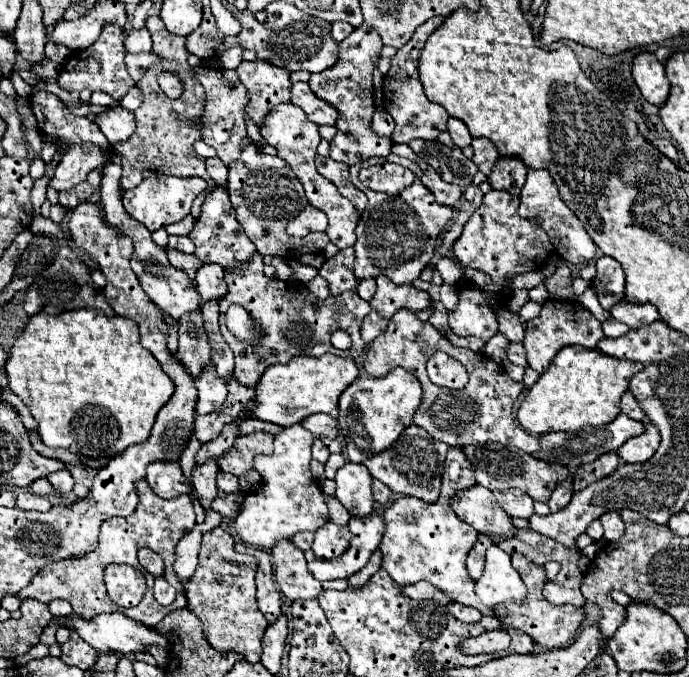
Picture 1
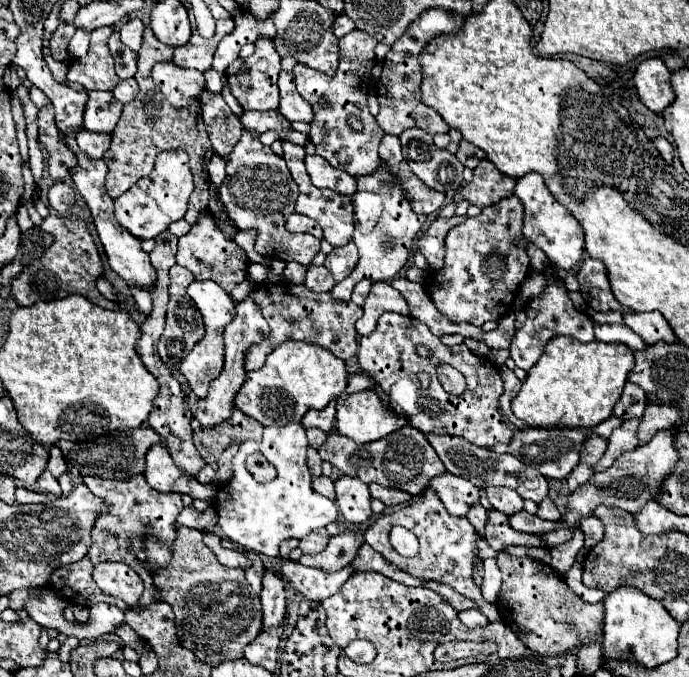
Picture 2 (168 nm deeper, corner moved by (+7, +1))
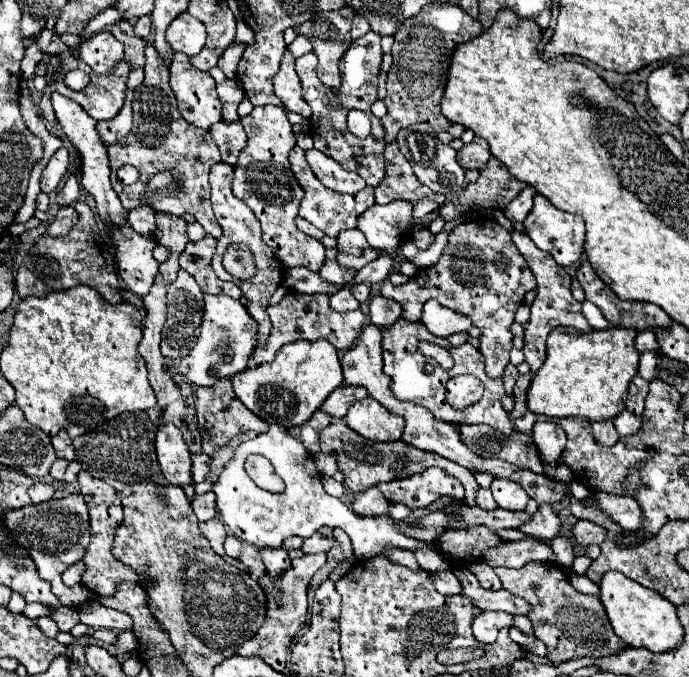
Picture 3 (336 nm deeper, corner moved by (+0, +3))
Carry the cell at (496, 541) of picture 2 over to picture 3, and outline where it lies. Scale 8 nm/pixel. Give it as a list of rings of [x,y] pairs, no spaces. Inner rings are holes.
[[[478,488],[478,492],[476,492],[476,504],[480,508],[486,508],[486,510],[494,510],[496,508],[496,502],[494,502],[492,492],[488,488]]]

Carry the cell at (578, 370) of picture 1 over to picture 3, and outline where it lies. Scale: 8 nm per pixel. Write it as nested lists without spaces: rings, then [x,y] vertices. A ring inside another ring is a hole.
[[[554,328],[548,336],[548,358],[534,374],[528,388],[528,408],[534,414],[564,418],[582,416],[586,420],[612,420],[626,404],[628,384],[638,374],[640,354],[634,348],[634,328],[606,328],[578,332],[574,328]]]

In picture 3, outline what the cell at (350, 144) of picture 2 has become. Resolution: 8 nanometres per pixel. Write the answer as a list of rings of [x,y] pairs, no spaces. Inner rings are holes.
[[[374,32],[364,34],[362,38],[354,40],[346,54],[340,60],[340,72],[342,72],[342,86],[338,90],[326,88],[316,78],[316,60],[314,54],[304,54],[296,58],[296,74],[302,82],[304,100],[312,108],[310,118],[310,136],[314,138],[314,148],[336,160],[344,170],[352,170],[360,174],[368,186],[378,186],[384,178],[384,130],[380,120],[370,112],[370,106],[376,102],[376,84],[378,84],[378,72],[382,62],[382,48],[380,48],[380,36]],[[350,110],[362,110],[372,120],[372,132],[366,138],[358,138],[348,132],[346,128],[346,116]]]

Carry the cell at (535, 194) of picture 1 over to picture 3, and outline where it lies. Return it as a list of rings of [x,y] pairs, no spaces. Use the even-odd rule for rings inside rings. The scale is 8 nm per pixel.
[[[536,194],[534,196],[534,208],[528,212],[528,216],[524,220],[524,228],[526,228],[526,234],[532,238],[532,242],[540,250],[548,252],[560,266],[572,266],[572,264],[580,262],[580,258],[584,254],[584,234],[586,234],[584,220],[580,216],[558,210],[544,196]]]

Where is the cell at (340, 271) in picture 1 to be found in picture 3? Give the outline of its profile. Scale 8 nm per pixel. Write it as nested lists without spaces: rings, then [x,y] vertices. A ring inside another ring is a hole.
[[[344,230],[338,236],[338,262],[344,268],[352,268],[352,270],[360,270],[366,264],[370,264],[372,260],[376,260],[376,256],[380,256],[380,252],[376,252],[376,248],[370,248],[364,234],[360,230]]]

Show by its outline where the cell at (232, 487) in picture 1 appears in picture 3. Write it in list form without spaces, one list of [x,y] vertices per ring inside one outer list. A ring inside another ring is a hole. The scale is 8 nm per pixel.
[[[204,452],[192,454],[192,482],[204,482],[206,474],[208,474],[208,464],[210,464],[210,456]]]

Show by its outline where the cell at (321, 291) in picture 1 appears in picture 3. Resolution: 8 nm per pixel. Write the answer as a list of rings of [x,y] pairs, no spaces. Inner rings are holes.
[[[326,260],[322,270],[320,270],[320,276],[326,280],[326,282],[332,282],[332,284],[350,284],[356,276],[356,272],[350,272],[348,268],[342,268],[338,264],[338,260]]]

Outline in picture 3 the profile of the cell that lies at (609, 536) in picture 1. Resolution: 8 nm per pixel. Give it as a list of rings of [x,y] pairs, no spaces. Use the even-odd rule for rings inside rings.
[[[578,520],[572,526],[572,534],[578,546],[590,546],[590,544],[600,544],[606,538],[606,532],[602,526],[592,524],[588,520]]]

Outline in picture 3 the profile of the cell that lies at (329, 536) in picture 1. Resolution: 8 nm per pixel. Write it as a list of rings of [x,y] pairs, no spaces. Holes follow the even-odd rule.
[[[324,526],[320,530],[316,530],[310,538],[304,540],[302,544],[302,552],[304,554],[316,554],[316,552],[328,552],[334,544],[334,536],[332,536],[332,528]]]

